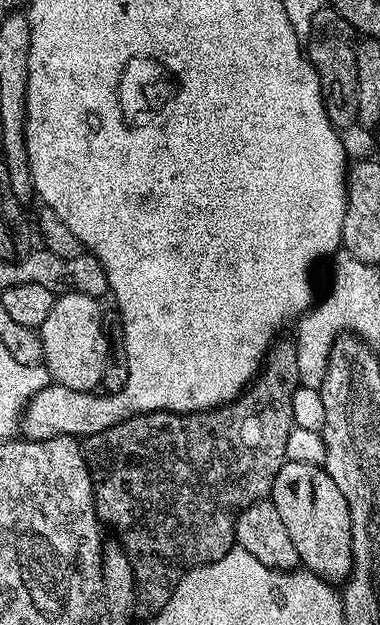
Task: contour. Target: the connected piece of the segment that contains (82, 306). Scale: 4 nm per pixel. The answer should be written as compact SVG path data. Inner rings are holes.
M61 294L56 299L50 316L38 327L44 353L43 366L55 385L74 391L91 393L100 386L102 372L106 372L106 336L104 310L97 299L85 294Z

